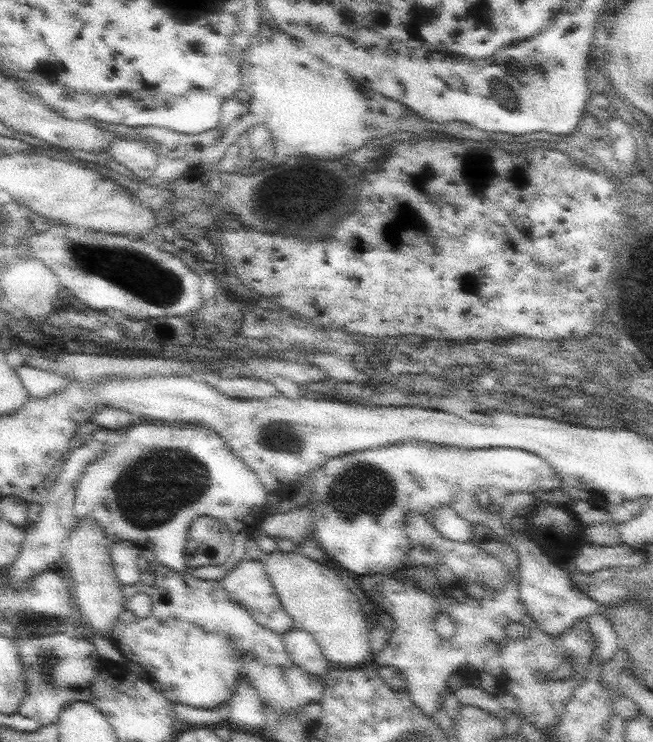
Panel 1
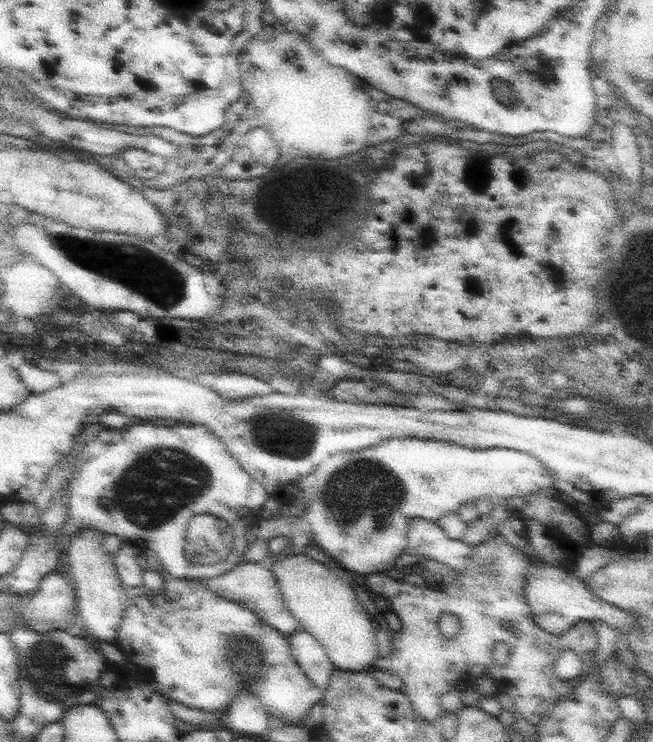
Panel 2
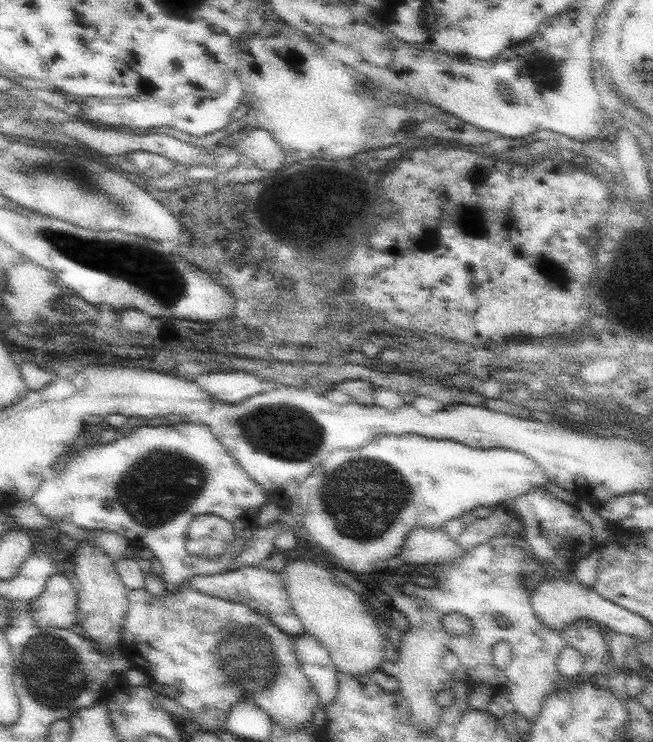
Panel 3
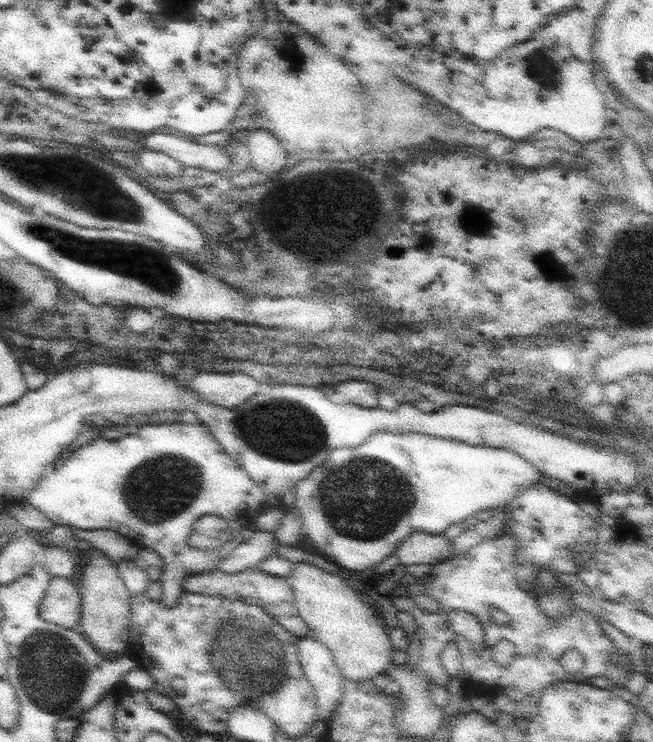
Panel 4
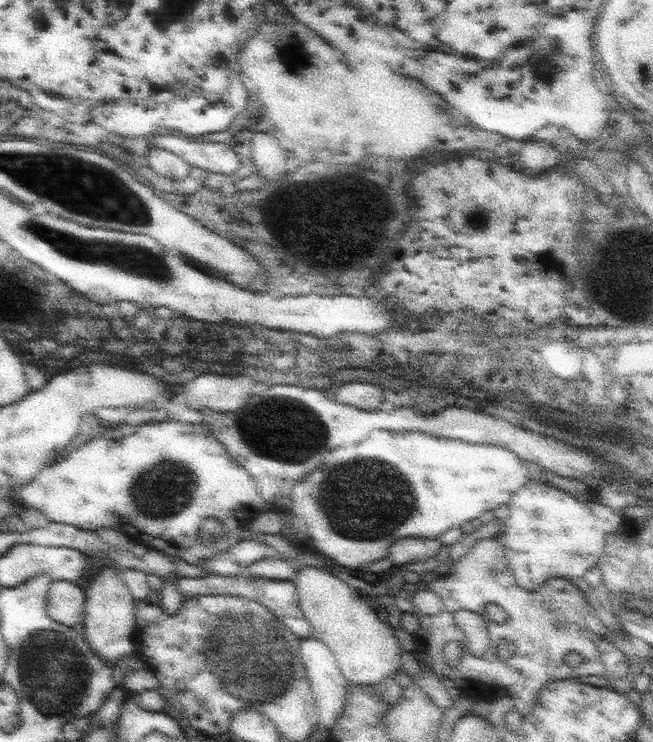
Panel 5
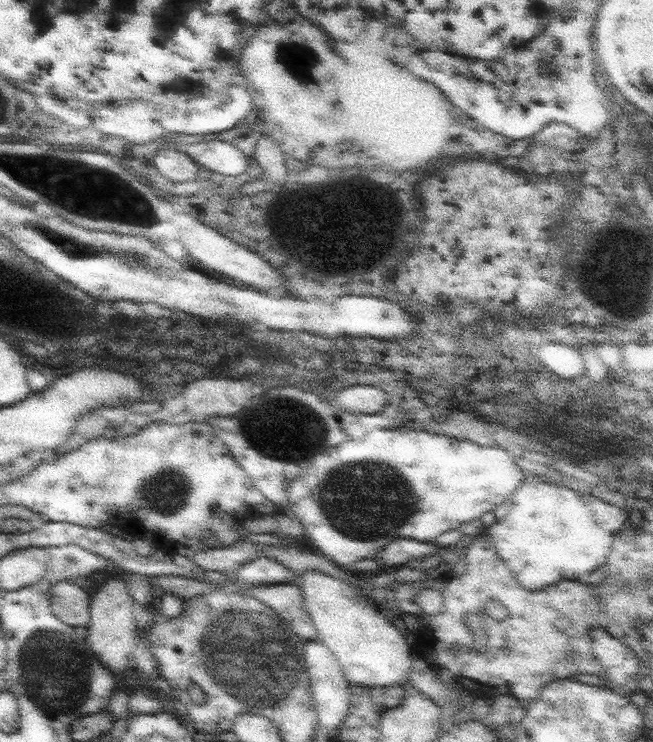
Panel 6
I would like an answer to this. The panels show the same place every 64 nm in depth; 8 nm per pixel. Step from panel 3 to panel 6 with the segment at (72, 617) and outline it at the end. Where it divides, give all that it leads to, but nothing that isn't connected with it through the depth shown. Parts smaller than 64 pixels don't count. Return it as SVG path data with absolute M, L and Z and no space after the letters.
M63 582L51 590L51 610L65 624L87 628L91 622L91 598L87 590L75 582Z

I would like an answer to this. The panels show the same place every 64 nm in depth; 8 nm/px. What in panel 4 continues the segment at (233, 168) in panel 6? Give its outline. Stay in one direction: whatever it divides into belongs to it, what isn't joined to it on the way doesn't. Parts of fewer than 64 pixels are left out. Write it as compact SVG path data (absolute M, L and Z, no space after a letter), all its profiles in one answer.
M151 134L143 146L155 152L165 152L185 166L197 166L209 172L225 172L231 168L229 154L223 146L199 146L171 134Z

